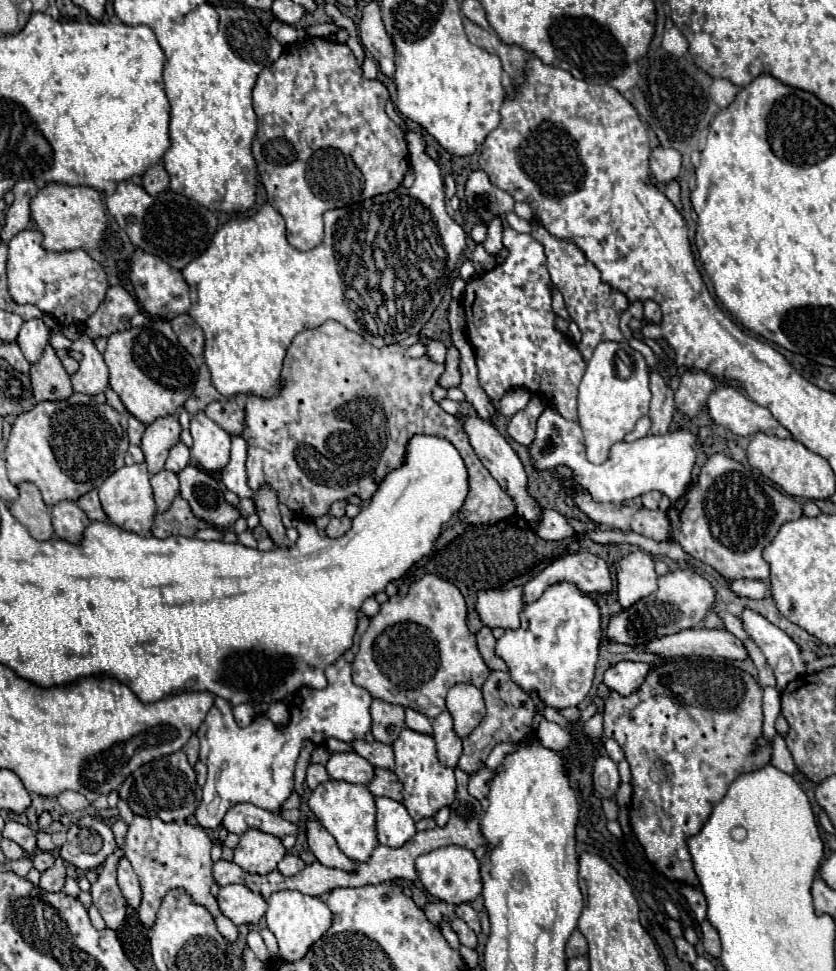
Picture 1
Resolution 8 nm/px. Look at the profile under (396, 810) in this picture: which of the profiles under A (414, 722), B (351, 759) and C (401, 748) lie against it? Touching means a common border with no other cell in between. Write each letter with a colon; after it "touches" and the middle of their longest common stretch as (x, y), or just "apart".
A: apart
B: apart
C: touches (408, 813)

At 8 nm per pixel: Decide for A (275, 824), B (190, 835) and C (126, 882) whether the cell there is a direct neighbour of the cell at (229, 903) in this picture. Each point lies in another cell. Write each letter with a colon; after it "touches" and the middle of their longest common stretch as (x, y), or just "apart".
A: apart
B: touches (226, 915)
C: apart

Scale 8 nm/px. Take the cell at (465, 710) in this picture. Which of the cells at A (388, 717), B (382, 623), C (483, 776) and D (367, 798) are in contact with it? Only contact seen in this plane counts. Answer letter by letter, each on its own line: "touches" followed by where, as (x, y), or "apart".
A: apart
B: touches (455, 685)
C: apart
D: apart

